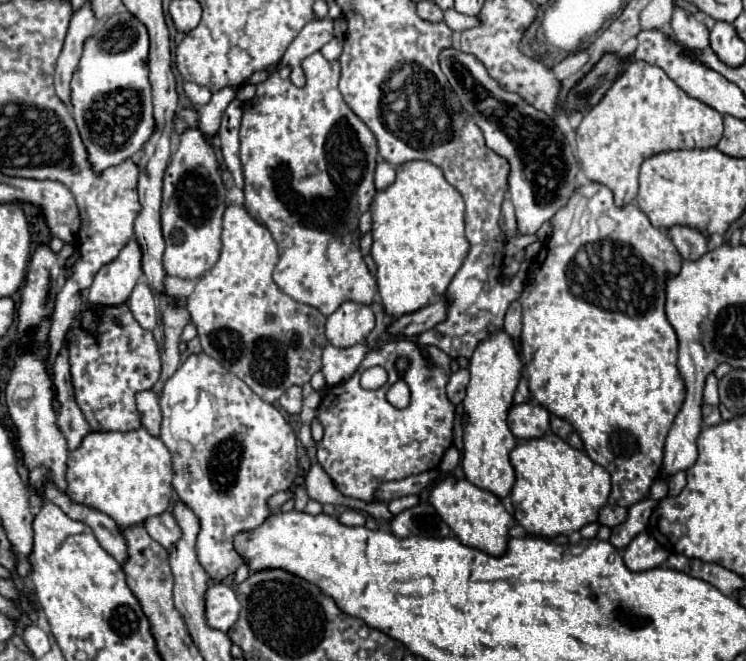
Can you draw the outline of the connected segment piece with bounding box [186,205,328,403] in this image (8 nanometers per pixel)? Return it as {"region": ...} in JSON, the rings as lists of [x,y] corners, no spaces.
{"region":[[[232,205],[224,213],[222,255],[218,263],[196,281],[194,293],[186,301],[192,325],[198,329],[202,351],[212,359],[218,359],[218,363],[222,363],[222,367],[226,367],[230,373],[238,375],[266,403],[276,403],[280,395],[292,385],[308,383],[310,377],[322,369],[320,357],[328,343],[324,335],[326,317],[318,309],[290,299],[274,283],[272,271],[276,263],[278,247],[270,231],[264,225],[256,223],[242,205]]]}

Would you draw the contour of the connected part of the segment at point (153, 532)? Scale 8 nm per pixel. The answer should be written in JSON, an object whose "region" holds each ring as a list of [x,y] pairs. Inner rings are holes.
{"region":[[[162,513],[162,515],[156,515],[156,517],[150,517],[144,525],[144,529],[148,531],[148,535],[158,541],[166,551],[172,549],[172,545],[178,543],[182,531],[176,523],[176,519],[172,517],[172,513]]]}

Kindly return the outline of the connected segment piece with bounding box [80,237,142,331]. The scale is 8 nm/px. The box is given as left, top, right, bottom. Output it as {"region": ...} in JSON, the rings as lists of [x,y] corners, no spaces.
{"region":[[[128,239],[126,247],[118,253],[118,257],[100,267],[90,289],[88,289],[88,307],[82,313],[82,327],[88,331],[96,329],[96,315],[90,305],[120,305],[126,303],[130,291],[136,287],[142,277],[142,249],[138,241]]]}

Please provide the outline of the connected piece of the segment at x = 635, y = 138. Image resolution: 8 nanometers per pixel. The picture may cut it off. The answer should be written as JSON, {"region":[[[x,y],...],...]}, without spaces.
{"region":[[[632,61],[624,69],[624,73],[614,81],[614,85],[602,97],[602,101],[588,115],[584,115],[576,131],[578,159],[584,175],[590,181],[606,185],[614,193],[614,203],[618,207],[624,207],[634,201],[638,193],[638,171],[648,157],[674,149],[716,147],[720,137],[722,137],[722,115],[716,109],[708,107],[706,103],[688,97],[660,67],[650,65],[646,61]]]}

